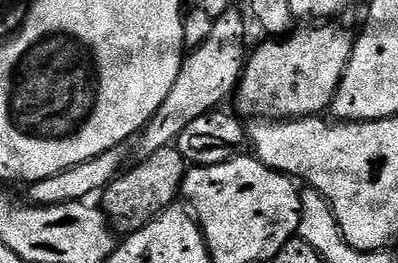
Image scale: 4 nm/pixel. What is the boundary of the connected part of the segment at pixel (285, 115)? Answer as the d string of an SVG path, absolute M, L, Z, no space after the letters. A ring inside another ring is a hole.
M319 22L314 26L299 26L282 38L271 38L259 49L246 57L239 86L234 93L233 101L239 109L238 115L243 118L266 118L268 121L300 120L303 116L317 116L326 113L335 100L341 86L341 78L347 69L351 51L355 45L355 36L347 28L335 24L339 22Z

